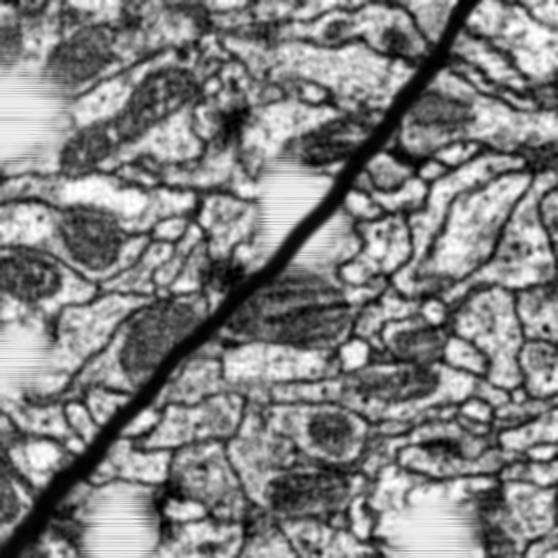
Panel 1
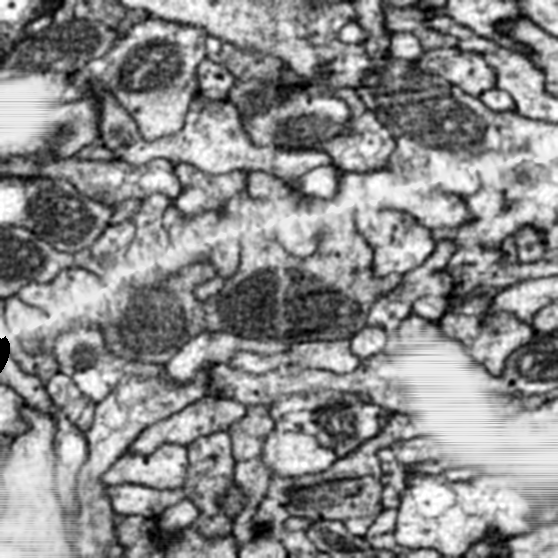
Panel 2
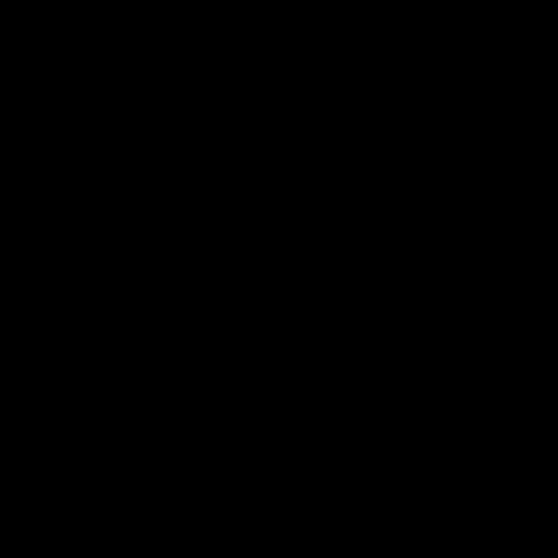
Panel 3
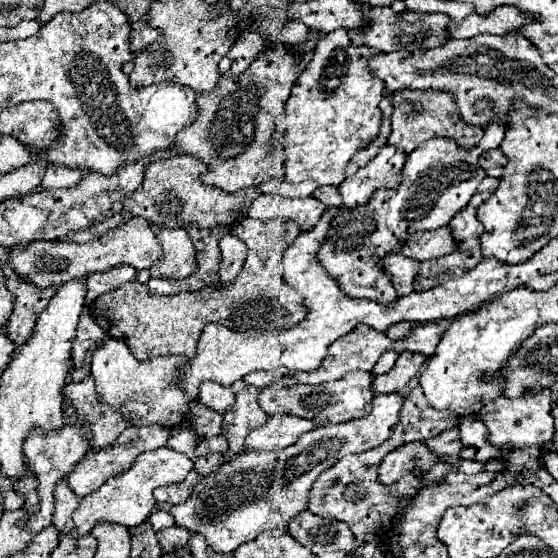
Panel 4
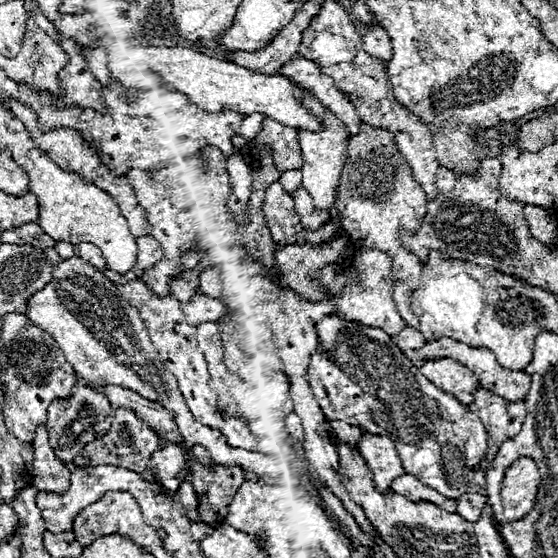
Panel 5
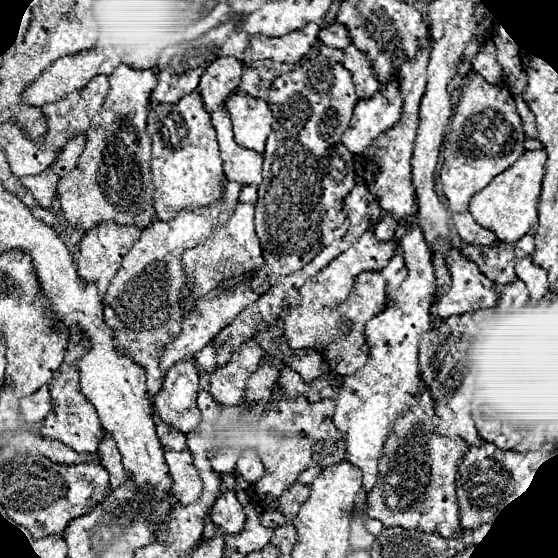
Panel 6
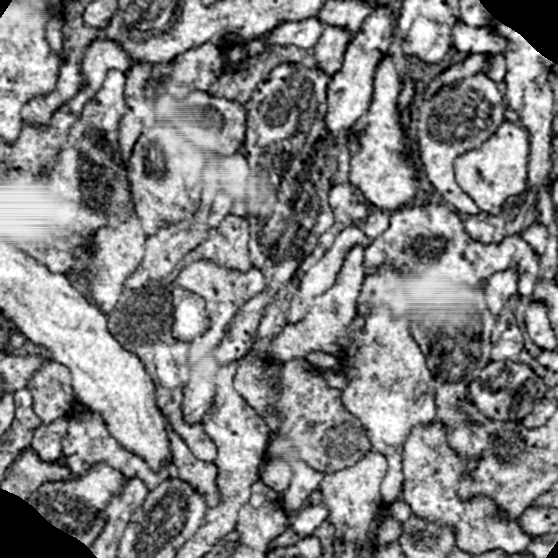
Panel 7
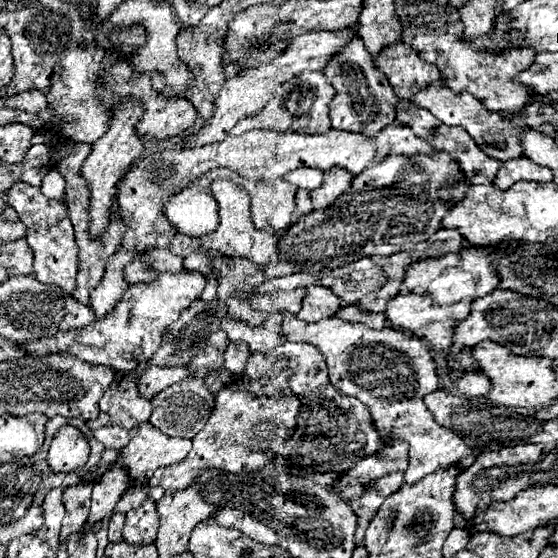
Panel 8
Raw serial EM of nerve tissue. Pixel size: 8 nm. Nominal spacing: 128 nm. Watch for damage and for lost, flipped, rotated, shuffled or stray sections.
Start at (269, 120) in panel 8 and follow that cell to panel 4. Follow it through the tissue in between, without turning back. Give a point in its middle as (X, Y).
(334, 112)

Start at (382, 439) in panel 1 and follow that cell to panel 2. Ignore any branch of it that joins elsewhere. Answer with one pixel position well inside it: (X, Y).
(433, 454)

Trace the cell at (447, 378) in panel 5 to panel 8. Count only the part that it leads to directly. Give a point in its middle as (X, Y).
(364, 102)

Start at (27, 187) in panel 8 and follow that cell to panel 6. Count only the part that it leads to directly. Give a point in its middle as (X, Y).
(73, 420)

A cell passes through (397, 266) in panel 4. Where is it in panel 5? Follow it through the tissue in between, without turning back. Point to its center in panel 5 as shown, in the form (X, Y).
(347, 433)

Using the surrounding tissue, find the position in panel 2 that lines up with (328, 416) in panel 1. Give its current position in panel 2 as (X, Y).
(338, 416)

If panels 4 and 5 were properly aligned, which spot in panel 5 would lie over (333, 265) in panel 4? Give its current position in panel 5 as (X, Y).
(337, 355)

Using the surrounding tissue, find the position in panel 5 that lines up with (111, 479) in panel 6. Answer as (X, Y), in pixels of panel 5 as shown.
(257, 50)

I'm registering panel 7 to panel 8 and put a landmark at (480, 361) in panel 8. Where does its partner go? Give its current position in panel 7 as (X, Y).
(465, 174)

